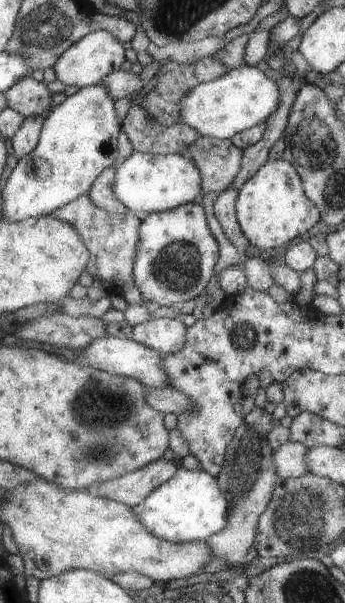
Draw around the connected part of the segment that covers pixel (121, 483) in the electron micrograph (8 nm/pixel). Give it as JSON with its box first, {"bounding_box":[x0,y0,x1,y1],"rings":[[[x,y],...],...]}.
{"bounding_box":[91,457,179,508],"rings":[[[162,457],[137,471],[101,483],[91,491],[96,496],[134,508],[143,503],[158,487],[173,479],[179,469],[178,463]]]}

